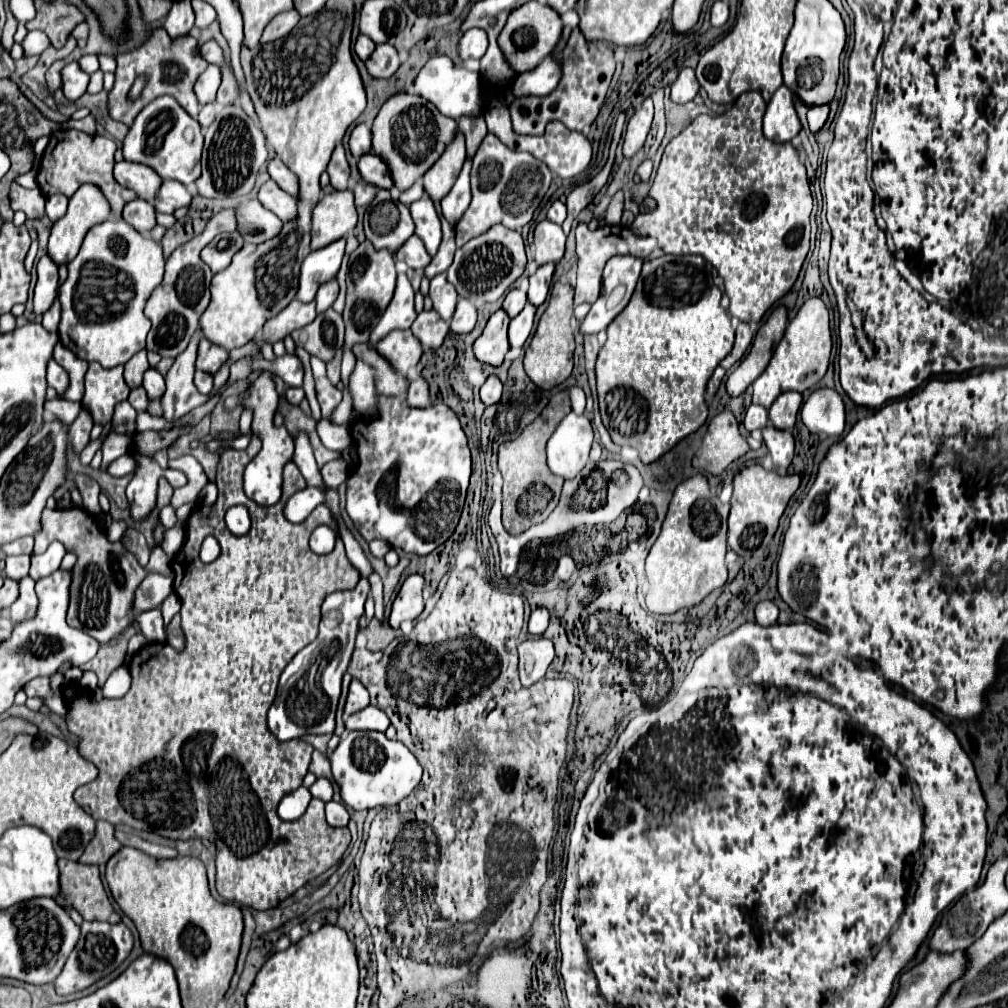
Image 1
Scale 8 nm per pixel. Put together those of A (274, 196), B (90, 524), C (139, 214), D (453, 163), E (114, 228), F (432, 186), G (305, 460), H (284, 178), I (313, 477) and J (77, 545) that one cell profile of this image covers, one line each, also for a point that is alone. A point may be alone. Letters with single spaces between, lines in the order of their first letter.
A
B J
C
D F
E
G I
H

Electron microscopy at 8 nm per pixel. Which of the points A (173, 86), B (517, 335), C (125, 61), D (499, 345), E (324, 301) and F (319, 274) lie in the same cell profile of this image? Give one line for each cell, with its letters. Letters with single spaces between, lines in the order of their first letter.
A C
B
D
E
F

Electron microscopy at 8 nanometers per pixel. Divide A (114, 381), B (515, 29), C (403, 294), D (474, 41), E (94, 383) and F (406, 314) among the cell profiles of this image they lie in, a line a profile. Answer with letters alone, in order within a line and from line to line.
A E
B
C F
D

